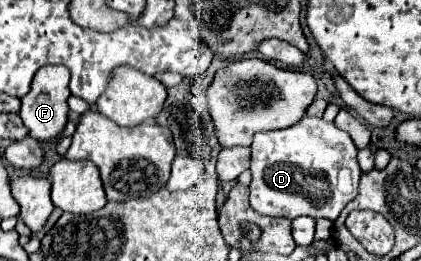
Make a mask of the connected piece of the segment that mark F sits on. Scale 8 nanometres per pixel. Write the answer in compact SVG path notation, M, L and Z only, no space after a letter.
M65 66L39 68L39 72L33 78L31 90L21 98L21 110L19 110L23 124L29 128L29 136L37 140L55 140L57 134L63 132L67 124L67 112L69 112L67 98L71 96L69 78L71 74L67 72Z

